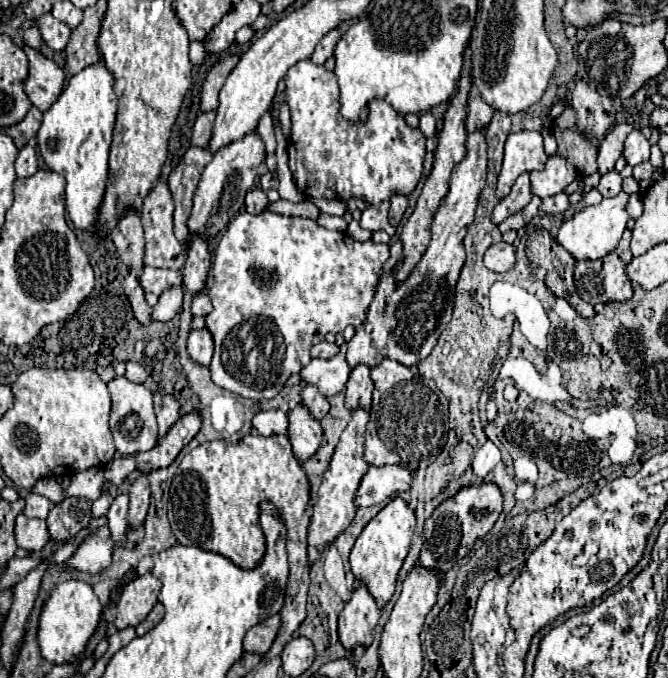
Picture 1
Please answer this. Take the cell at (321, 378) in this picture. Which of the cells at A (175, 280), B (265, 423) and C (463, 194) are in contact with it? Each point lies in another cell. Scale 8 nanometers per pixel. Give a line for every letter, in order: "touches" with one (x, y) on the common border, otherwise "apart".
A: apart
B: apart
C: touches (344, 357)

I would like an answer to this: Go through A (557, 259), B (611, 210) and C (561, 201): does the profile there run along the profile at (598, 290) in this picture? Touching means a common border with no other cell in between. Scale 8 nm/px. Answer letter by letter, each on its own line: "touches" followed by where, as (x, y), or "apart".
A: touches (575, 288)
B: touches (604, 255)
C: apart

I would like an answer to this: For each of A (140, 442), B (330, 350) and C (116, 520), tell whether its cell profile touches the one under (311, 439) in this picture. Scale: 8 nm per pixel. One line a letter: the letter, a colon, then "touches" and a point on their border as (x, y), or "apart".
A: apart
B: apart
C: apart

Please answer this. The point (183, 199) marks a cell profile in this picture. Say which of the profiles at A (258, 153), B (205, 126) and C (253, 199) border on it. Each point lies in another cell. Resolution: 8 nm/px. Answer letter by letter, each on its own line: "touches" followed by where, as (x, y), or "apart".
A: touches (194, 194)
B: touches (200, 147)
C: apart

